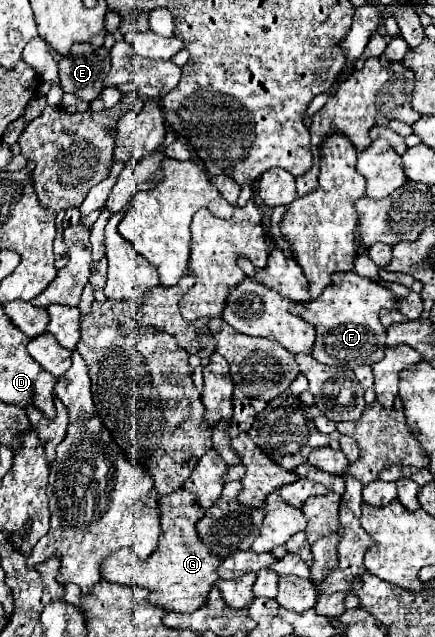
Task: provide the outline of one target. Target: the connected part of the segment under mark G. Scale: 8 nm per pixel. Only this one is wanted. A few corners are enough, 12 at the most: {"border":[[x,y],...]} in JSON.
{"border":[[180,489],[158,500],[158,549],[102,565],[104,581],[144,587],[168,611],[192,613],[218,581],[200,541],[204,509]]}

